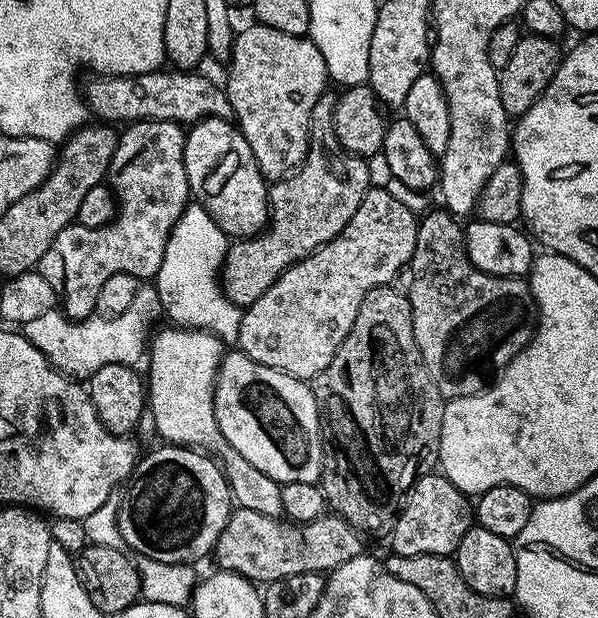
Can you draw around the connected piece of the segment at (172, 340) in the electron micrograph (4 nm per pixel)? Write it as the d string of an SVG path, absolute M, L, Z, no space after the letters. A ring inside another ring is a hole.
M168 327L169 329L161 329L152 334L151 340L147 345L147 362L149 361L149 377L147 373L147 409L153 413L153 425L157 428L157 433L162 438L162 442L170 445L184 445L192 447L198 451L204 451L206 454L215 455L222 469L225 470L225 477L229 480L229 492L232 493L234 502L237 503L255 503L255 508L263 515L268 517L280 518L283 514L283 499L281 498L281 486L277 484L275 479L271 479L267 475L263 475L263 471L259 471L259 467L251 467L251 463L247 463L247 459L243 459L243 455L239 455L239 451L235 451L235 447L231 447L231 443L227 443L227 439L221 436L219 431L219 423L215 419L215 407L213 406L213 387L217 383L217 368L221 365L223 356L223 342L213 333L204 333L201 329L186 329L184 327Z

